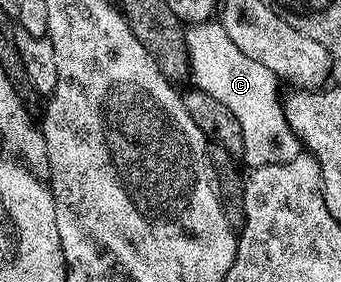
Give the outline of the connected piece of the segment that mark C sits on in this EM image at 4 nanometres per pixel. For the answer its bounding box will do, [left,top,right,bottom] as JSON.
[185,20,304,167]

